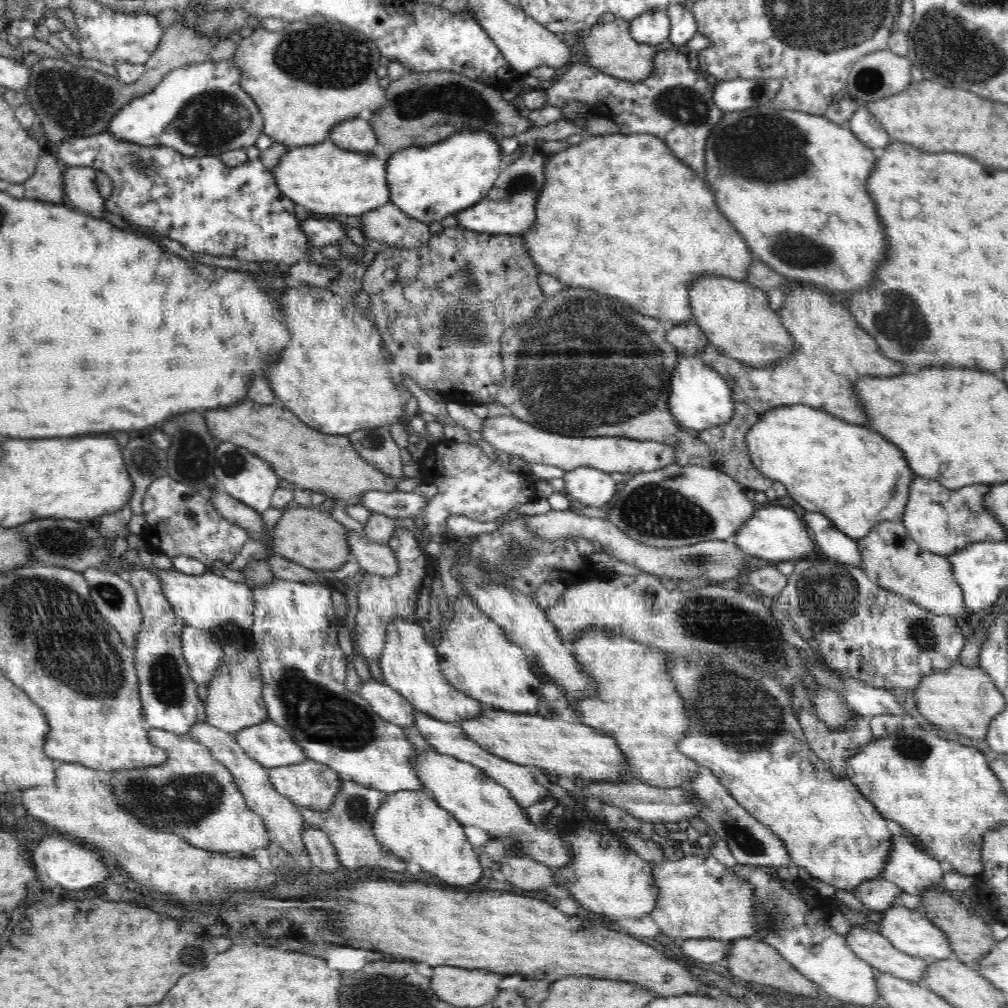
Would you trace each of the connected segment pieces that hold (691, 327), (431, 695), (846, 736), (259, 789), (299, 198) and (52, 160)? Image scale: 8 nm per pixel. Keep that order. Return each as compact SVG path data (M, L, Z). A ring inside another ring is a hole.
M688 320L682 324L669 325L672 330L666 331L666 341L674 345L674 348L682 356L696 357L700 355L700 350L709 344L709 339L698 325L691 324Z
M394 618L386 628L386 642L378 661L385 684L406 697L415 706L415 710L422 711L430 718L460 723L480 716L485 708L479 700L458 691L447 682L440 670L436 644L426 641L419 624Z
M811 702L802 703L802 710L797 717L803 728L806 742L814 751L814 754L816 754L820 760L824 761L826 768L837 778L846 776L846 773L844 773L844 770L846 770L846 760L848 760L850 756L854 756L856 752L860 752L870 740L873 740L870 719L860 714L858 714L858 718L850 720L850 722L848 722L844 728L840 728L840 730L832 730L827 724L824 724L822 720L819 719L819 716L816 716L813 710L811 710Z
M198 722L190 728L188 734L210 749L214 759L218 760L234 775L234 782L242 795L248 808L261 816L266 825L269 834L276 846L280 846L291 855L298 855L304 850L304 841L302 840L302 830L308 827L302 816L302 809L292 803L288 797L281 795L274 785L270 783L269 769L250 758L242 747L234 739L233 733L227 733L207 722Z
M332 141L313 145L291 147L278 161L273 175L279 186L280 193L292 200L299 209L307 209L317 214L345 214L361 216L376 207L390 203L390 191L386 180L386 165L388 158L377 154L362 154L338 148Z
M44 152L38 159L34 174L23 182L26 198L50 204L64 204L63 172L66 166L58 157Z

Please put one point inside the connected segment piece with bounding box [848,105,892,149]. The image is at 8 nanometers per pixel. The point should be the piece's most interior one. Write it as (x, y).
(864, 125)

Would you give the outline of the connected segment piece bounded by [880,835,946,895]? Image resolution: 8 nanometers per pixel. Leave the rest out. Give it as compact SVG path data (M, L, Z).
M892 836L892 850L882 874L903 892L920 895L930 886L939 886L946 869L938 859L917 848L910 838Z

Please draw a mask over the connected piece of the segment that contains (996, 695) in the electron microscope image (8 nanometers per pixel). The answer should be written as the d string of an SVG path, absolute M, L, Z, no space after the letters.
M960 659L946 670L926 676L914 689L913 698L918 712L932 724L980 741L986 738L992 719L1007 707L1002 692L988 673L984 669L964 666Z

